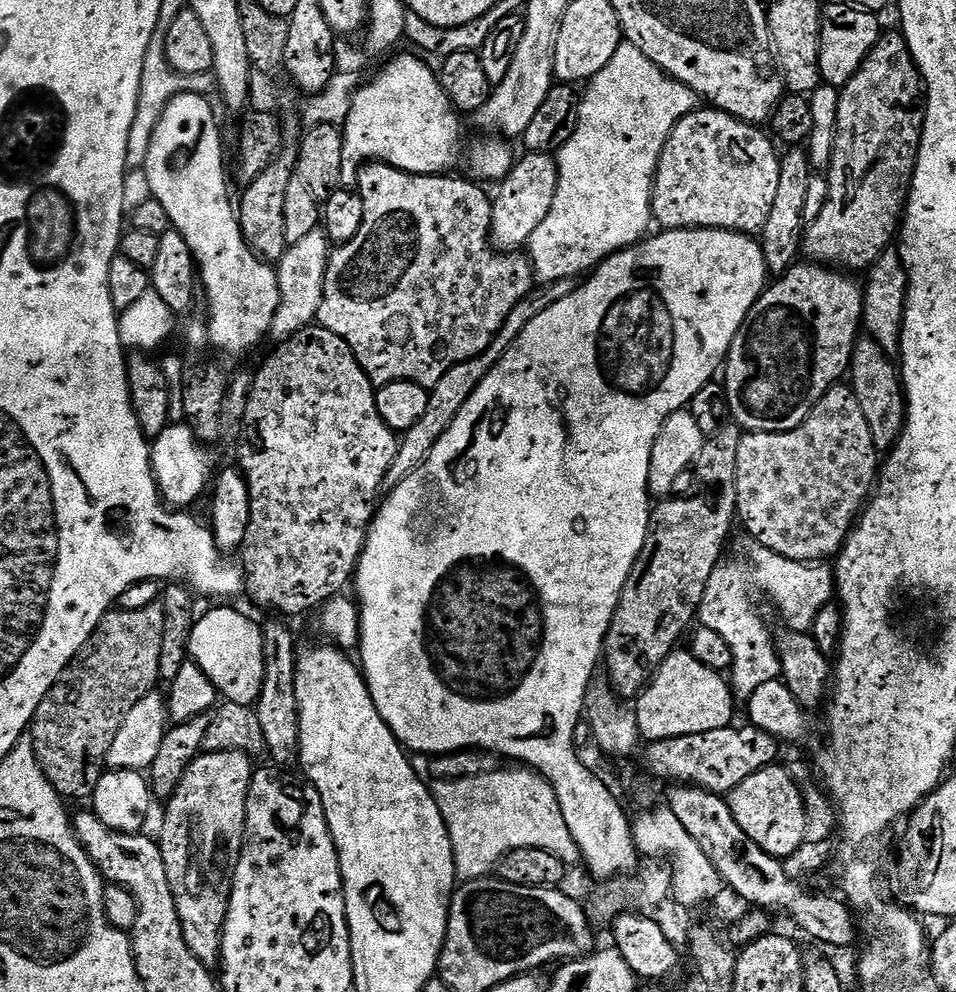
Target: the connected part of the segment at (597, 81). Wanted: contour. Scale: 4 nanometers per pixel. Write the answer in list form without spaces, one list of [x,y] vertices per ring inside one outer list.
[[[621,42],[618,50],[614,50],[614,58],[587,81],[585,88],[588,89],[576,108],[576,129],[561,146],[560,157],[554,160],[557,171],[554,200],[526,245],[535,279],[548,284],[591,273],[603,260],[632,247],[649,231],[648,224],[653,223],[652,182],[660,155],[676,123],[694,110],[693,92],[661,72],[641,50],[627,42]]]

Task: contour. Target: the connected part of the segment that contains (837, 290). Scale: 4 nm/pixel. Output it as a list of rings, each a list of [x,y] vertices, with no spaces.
[[[804,262],[792,266],[779,278],[771,281],[778,286],[778,314],[816,314],[816,326],[848,324],[847,335],[859,337],[864,319],[864,290],[848,276],[819,268],[819,263]]]

